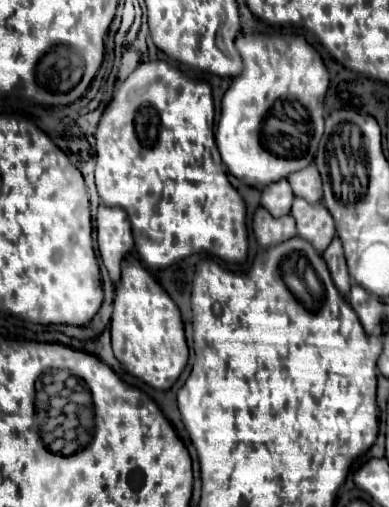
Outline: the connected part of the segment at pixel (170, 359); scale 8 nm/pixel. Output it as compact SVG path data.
M134 255L122 261L122 279L116 287L110 333L114 355L120 365L154 389L168 391L188 363L188 345L180 311Z

